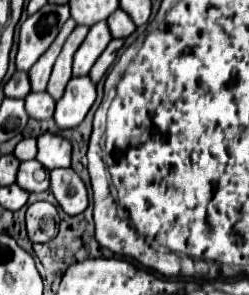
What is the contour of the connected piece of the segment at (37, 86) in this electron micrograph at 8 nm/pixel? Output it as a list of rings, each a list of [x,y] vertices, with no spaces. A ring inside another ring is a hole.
[[[73,18],[67,20],[67,24],[63,24],[59,36],[55,38],[55,44],[51,44],[51,48],[39,58],[39,64],[35,64],[35,68],[29,70],[29,76],[31,76],[31,90],[35,92],[43,92],[47,88],[47,82],[49,82],[49,76],[51,76],[51,68],[67,40],[67,36],[73,32],[73,28],[77,26],[77,22]]]

